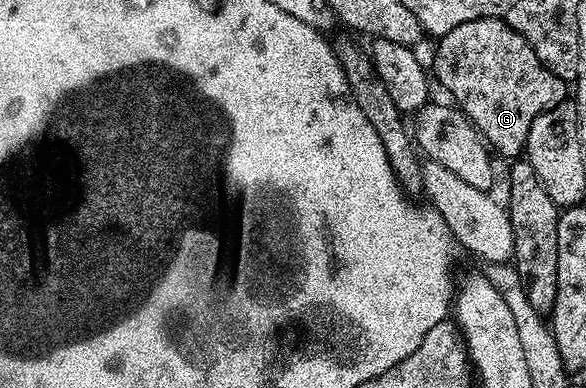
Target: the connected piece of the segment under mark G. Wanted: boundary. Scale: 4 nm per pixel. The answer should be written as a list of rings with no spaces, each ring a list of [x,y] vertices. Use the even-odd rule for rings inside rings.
[[[488,18],[465,22],[457,26],[457,30],[449,30],[449,34],[438,37],[436,44],[439,45],[435,48],[434,79],[439,79],[440,86],[452,96],[450,99],[459,111],[466,114],[484,141],[496,153],[499,151],[501,155],[507,156],[506,158],[519,158],[524,155],[533,118],[545,114],[545,110],[553,110],[553,106],[568,99],[568,85],[544,66],[541,58],[533,54],[533,46],[529,46],[529,42],[521,38],[521,34],[513,31],[506,19]]]

